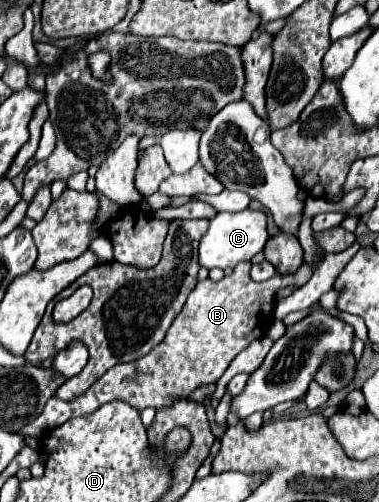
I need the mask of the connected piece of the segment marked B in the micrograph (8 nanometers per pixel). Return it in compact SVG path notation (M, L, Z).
M319 257L319 261L315 263L303 261L303 265L295 273L273 275L271 279L261 283L251 279L251 263L239 263L233 273L225 275L221 281L199 281L189 293L181 313L173 319L165 339L157 347L153 347L137 361L111 367L101 379L97 379L81 397L71 403L53 397L51 401L47 401L45 411L31 425L19 429L19 433L35 437L43 433L45 427L55 429L67 419L89 415L101 405L116 399L133 405L139 411L147 407L165 409L175 401L189 401L189 395L195 389L207 383L215 383L237 353L267 335L273 321L277 291L285 287L305 285L319 269L321 261L323 257Z

